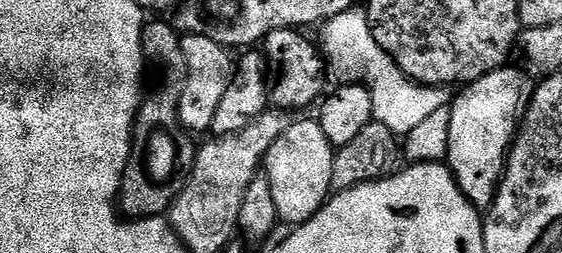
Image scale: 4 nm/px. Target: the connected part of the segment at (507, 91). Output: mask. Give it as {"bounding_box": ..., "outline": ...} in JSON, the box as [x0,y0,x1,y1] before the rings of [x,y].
{"bounding_box":[445,66,533,210],"outline":[[[504,66],[495,68],[472,84],[462,89],[460,96],[454,97],[450,105],[451,121],[449,122],[448,152],[445,163],[455,175],[457,186],[465,194],[469,203],[480,210],[490,208],[495,201],[495,191],[499,188],[499,178],[503,174],[507,153],[511,151],[511,141],[515,138],[517,125],[531,102],[533,80],[526,76],[519,68]]]}

